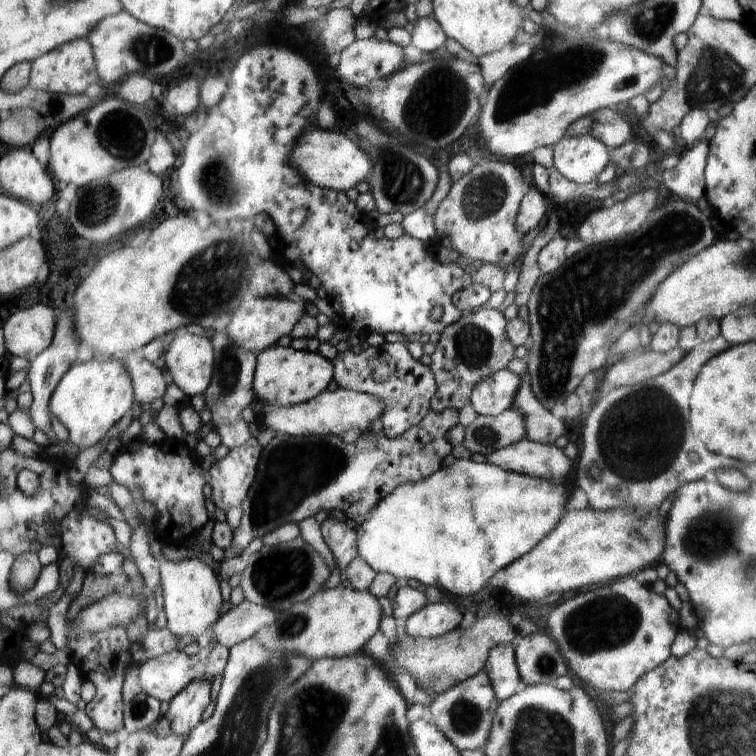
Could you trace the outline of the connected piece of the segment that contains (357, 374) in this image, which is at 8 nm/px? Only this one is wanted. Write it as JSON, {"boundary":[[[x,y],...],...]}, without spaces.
{"boundary":[[[386,341],[377,347],[364,346],[359,354],[351,349],[338,351],[332,359],[332,368],[338,388],[376,395],[378,401],[385,404],[380,419],[382,432],[390,439],[398,438],[408,428],[418,424],[431,410],[431,400],[437,391],[432,369],[414,359],[404,342]]]}

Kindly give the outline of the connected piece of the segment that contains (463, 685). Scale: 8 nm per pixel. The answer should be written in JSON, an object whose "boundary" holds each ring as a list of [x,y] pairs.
{"boundary":[[[486,670],[478,675],[463,680],[450,687],[444,694],[432,697],[430,705],[430,720],[456,745],[460,750],[476,750],[484,747],[493,723],[499,700]]]}

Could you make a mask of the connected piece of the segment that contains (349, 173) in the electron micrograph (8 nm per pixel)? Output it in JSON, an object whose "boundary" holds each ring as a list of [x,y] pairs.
{"boundary":[[[318,127],[308,131],[299,144],[294,148],[292,162],[298,166],[300,172],[304,172],[307,180],[323,189],[346,192],[354,188],[359,182],[368,180],[372,172],[372,161],[358,141],[346,132],[325,131]]]}

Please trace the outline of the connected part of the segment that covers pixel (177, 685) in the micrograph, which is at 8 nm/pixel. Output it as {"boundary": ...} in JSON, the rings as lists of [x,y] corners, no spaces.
{"boundary":[[[212,644],[201,648],[197,654],[188,655],[181,651],[173,651],[167,654],[152,658],[145,664],[140,664],[139,680],[142,691],[160,702],[171,701],[180,691],[196,681],[208,681],[212,683],[216,676],[222,676],[226,671],[229,650],[223,644]]]}

